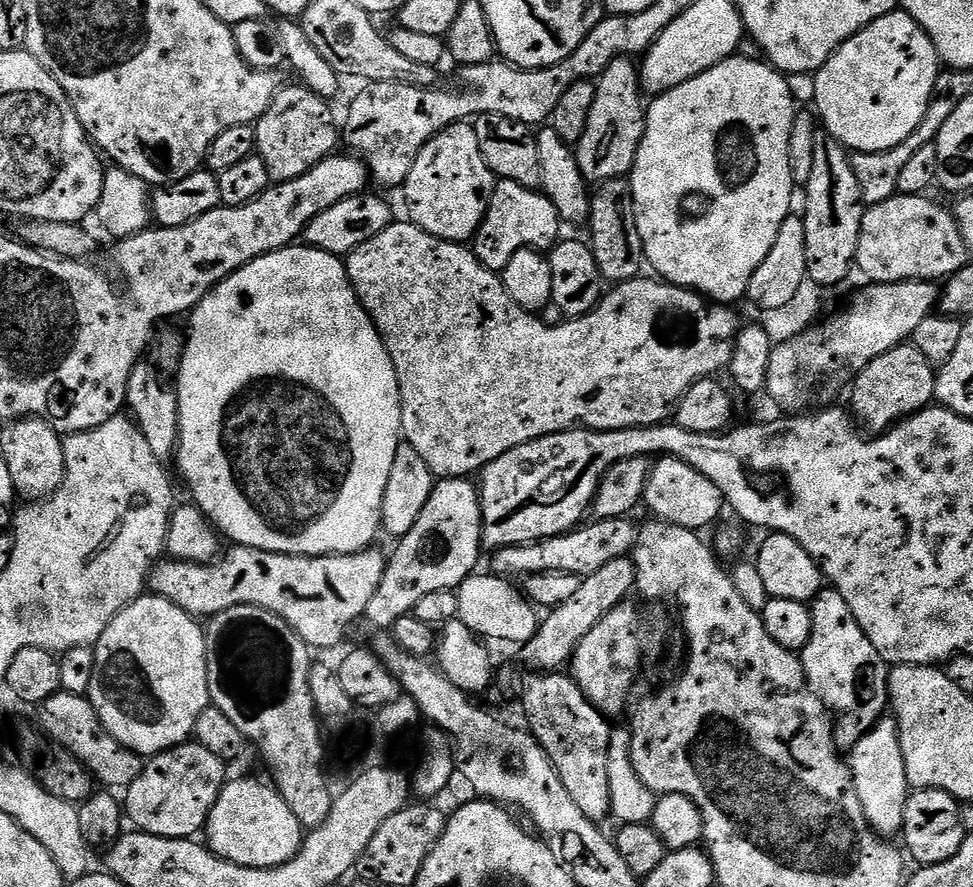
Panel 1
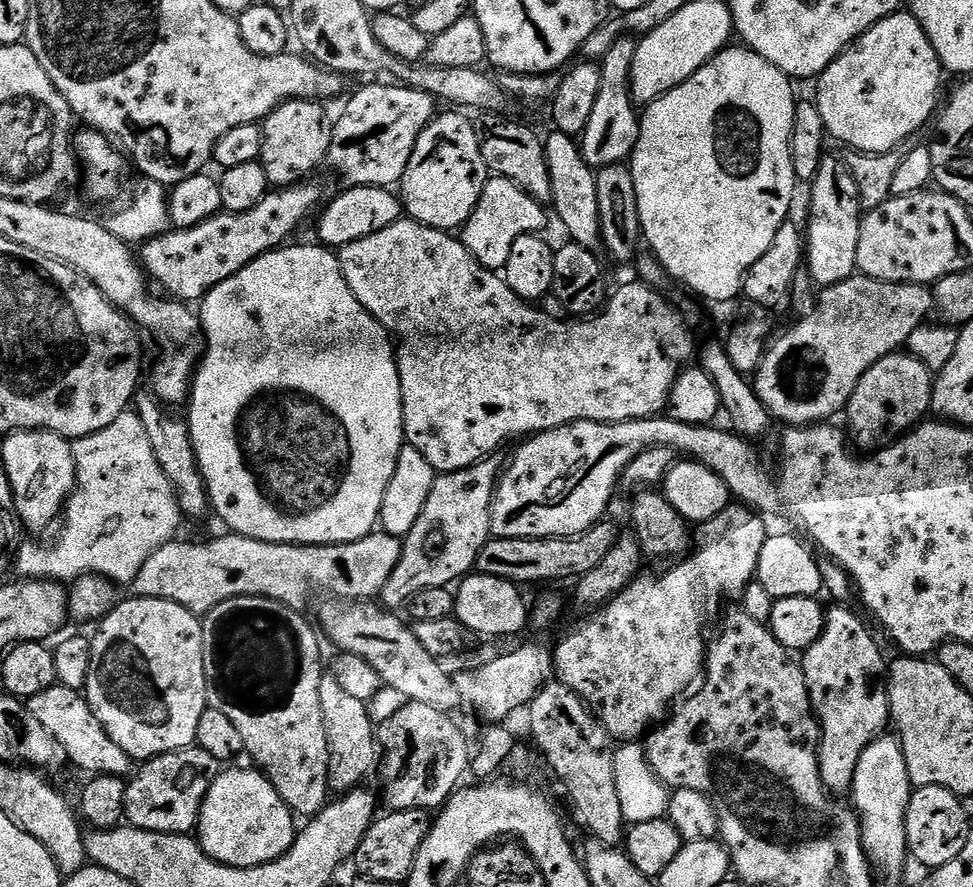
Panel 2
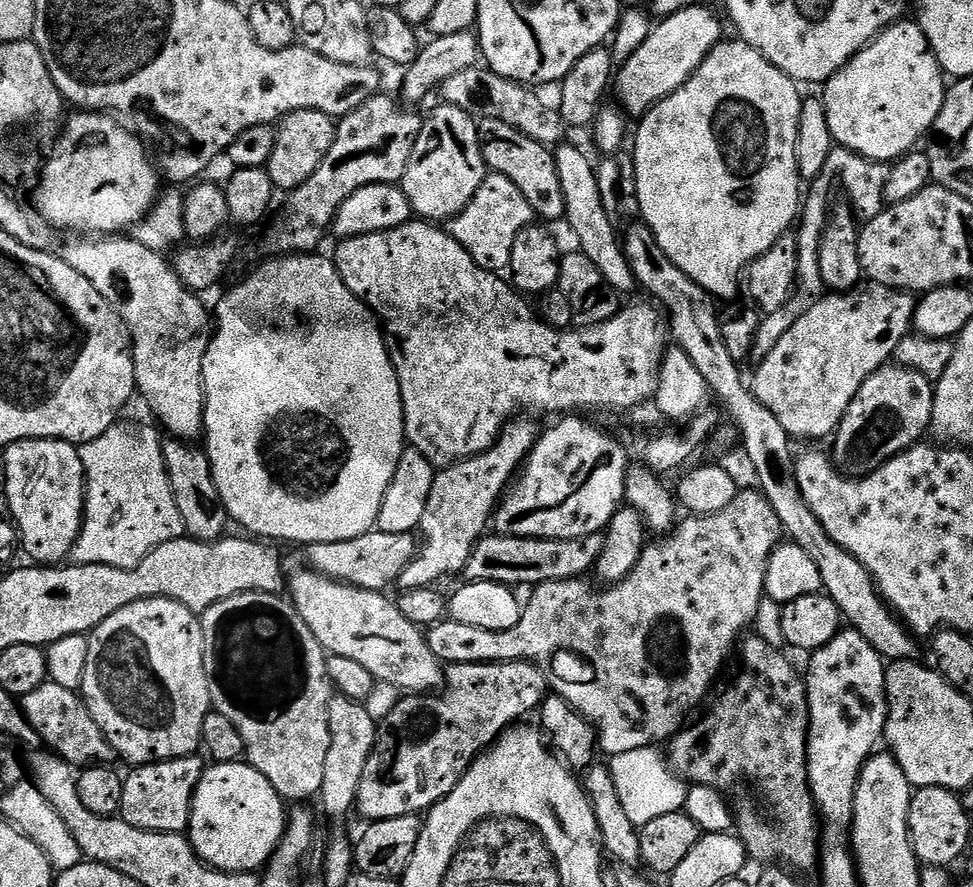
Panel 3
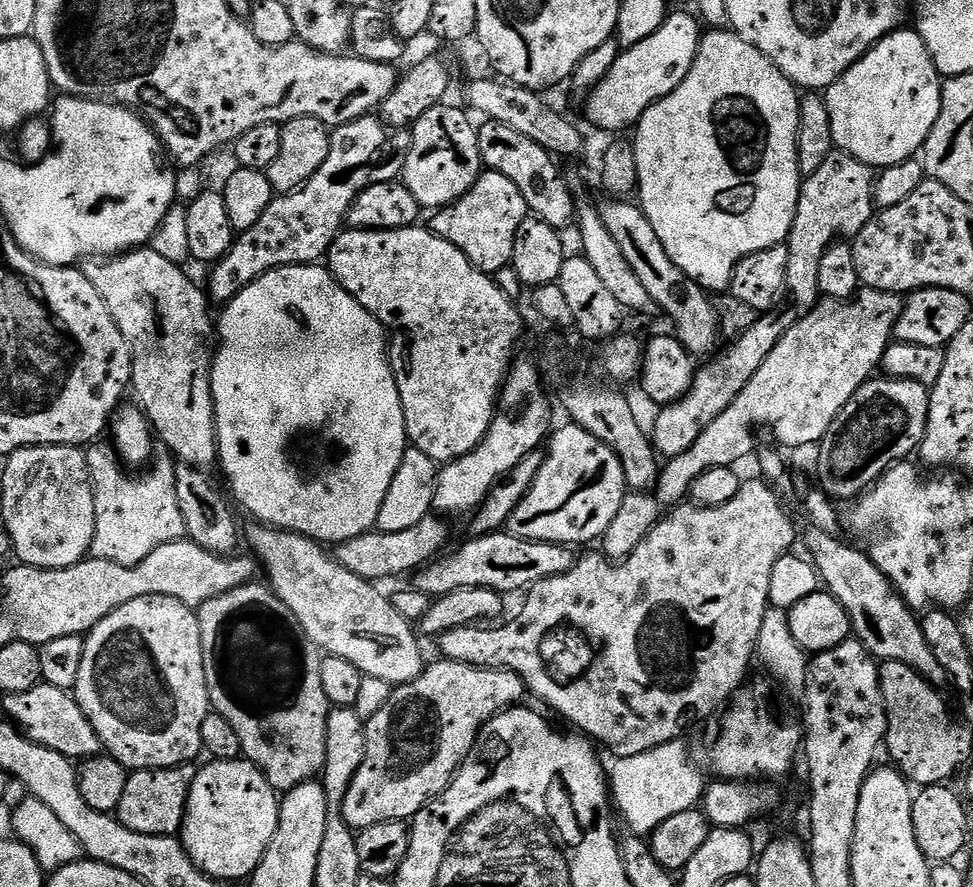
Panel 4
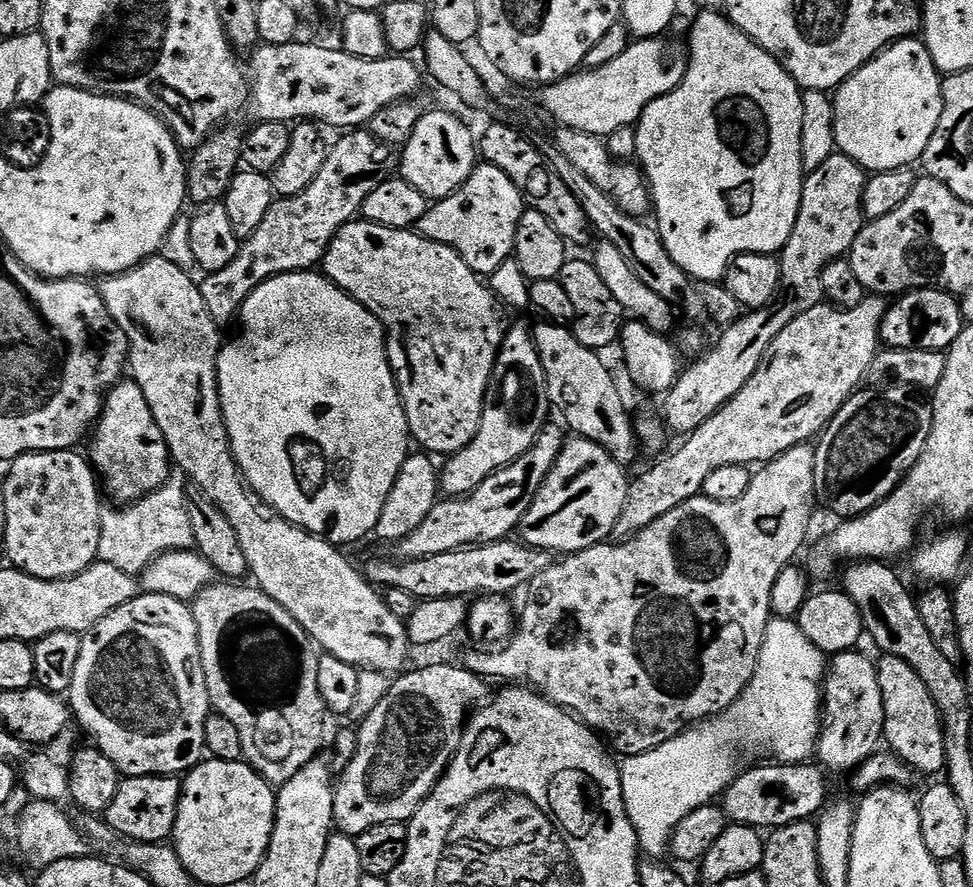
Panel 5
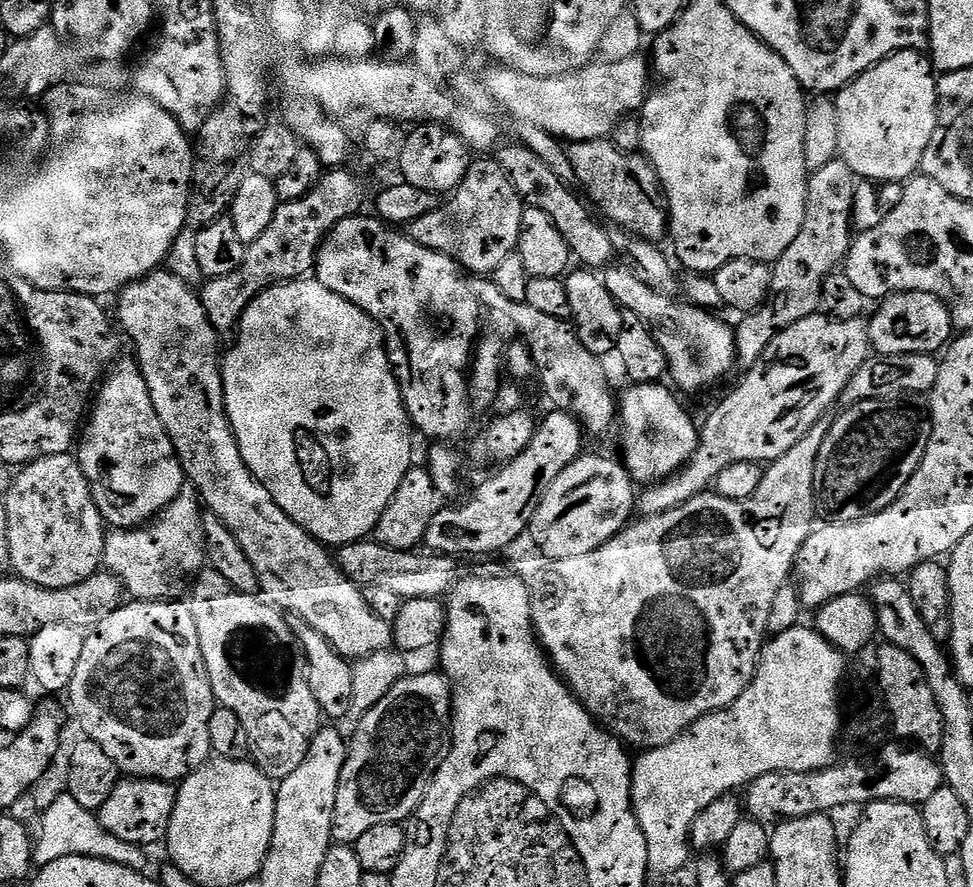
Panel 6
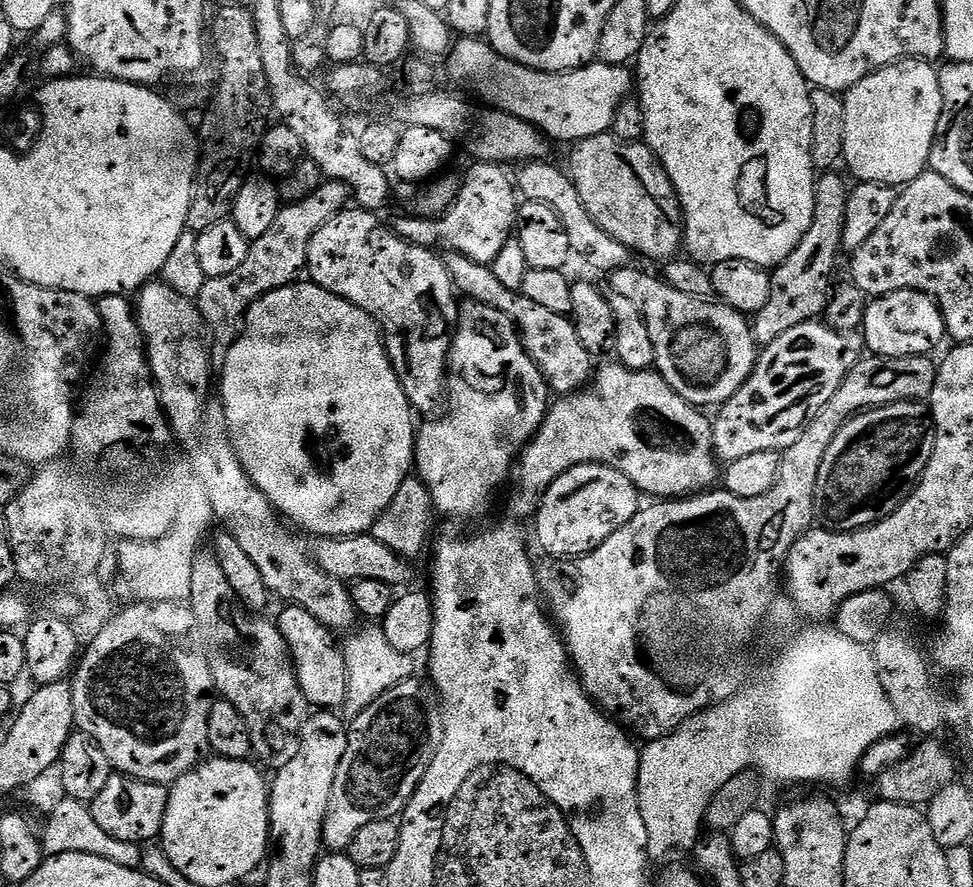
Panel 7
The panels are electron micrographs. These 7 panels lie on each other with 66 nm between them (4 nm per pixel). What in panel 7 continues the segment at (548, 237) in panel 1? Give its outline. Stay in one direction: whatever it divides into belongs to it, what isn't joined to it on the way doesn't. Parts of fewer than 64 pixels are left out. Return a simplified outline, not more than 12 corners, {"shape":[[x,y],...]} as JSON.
{"shape":[[476,162],[439,218],[411,214],[396,236],[491,266],[513,239],[518,189]]}

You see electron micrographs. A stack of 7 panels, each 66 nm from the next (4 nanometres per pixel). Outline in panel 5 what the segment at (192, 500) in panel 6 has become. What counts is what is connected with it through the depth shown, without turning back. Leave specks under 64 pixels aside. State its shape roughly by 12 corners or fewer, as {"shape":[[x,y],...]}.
{"shape":[[183,475],[101,511],[99,563],[195,549]]}

